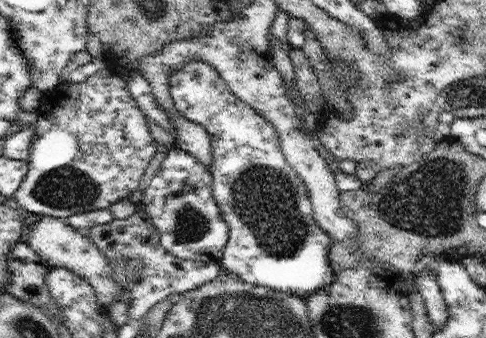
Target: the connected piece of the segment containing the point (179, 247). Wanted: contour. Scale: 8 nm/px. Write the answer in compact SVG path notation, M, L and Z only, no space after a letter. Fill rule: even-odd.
M179 147L168 151L159 170L144 190L139 207L157 228L162 246L181 259L220 263L229 228L212 194L212 175L202 163ZM203 185L201 189L193 189Z

